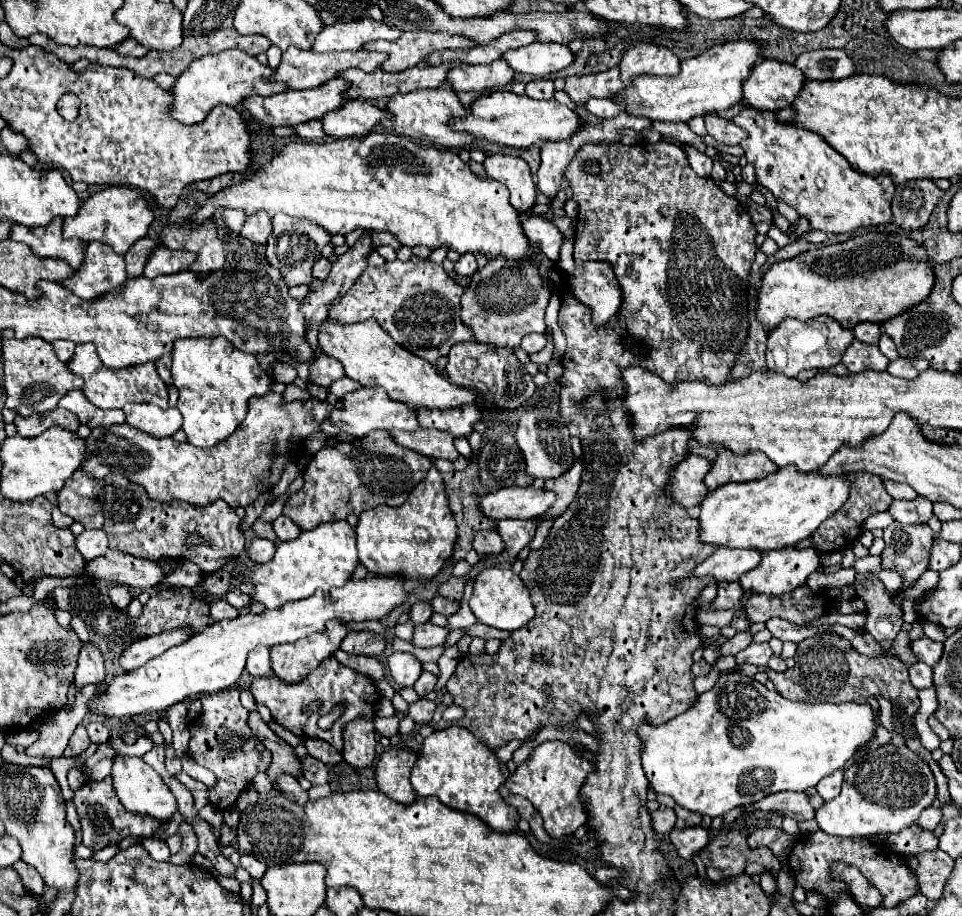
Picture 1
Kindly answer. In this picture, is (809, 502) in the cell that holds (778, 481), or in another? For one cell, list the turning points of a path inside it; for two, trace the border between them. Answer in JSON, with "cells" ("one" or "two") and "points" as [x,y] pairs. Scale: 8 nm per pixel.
{"cells":"one","points":[[792,502]]}

